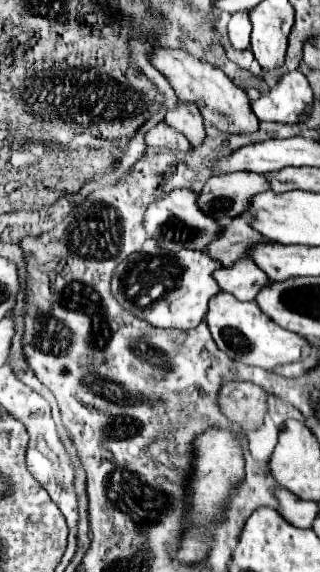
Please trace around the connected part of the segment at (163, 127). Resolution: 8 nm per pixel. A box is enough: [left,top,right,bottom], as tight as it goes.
[146,121,190,151]

